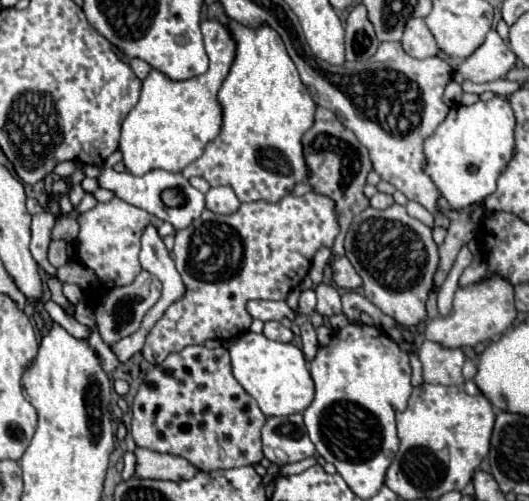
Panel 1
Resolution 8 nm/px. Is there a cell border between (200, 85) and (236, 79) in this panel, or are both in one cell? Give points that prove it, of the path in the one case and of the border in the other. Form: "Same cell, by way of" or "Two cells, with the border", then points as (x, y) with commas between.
Two cells, with the border (222, 122), (222, 108), (217, 100), (217, 92), (223, 85), (227, 74), (229, 74), (233, 58), (235, 57), (236, 44), (233, 40)

